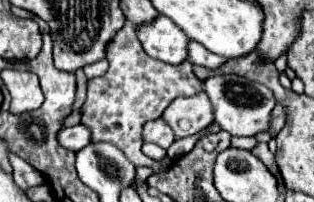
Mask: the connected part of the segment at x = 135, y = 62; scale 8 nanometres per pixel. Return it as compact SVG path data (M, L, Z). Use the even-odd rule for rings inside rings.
M125 22L125 26L117 32L115 40L107 48L109 70L101 78L89 80L87 100L83 104L83 118L81 122L91 128L93 142L111 142L119 146L127 158L135 166L151 166L155 172L163 172L165 164L159 164L147 158L141 152L143 144L143 124L149 120L161 118L163 110L179 96L193 96L201 92L201 82L193 74L191 62L183 62L181 66L165 64L161 60L151 58L143 48L135 34L135 24Z

